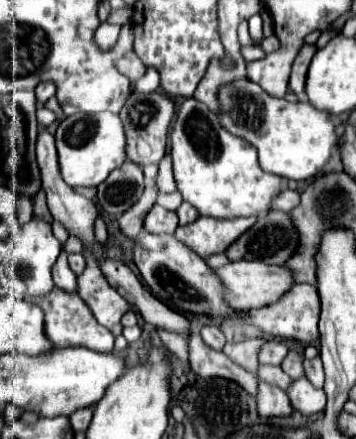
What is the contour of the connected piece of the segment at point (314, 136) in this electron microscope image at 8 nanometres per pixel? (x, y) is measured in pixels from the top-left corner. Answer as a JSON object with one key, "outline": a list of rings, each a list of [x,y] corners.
{"outline":[[[246,77],[224,85],[218,91],[218,103],[222,103],[222,113],[218,113],[222,127],[252,143],[258,149],[260,167],[284,179],[304,181],[320,175],[332,155],[332,147],[340,143],[328,113],[318,111],[310,103],[288,103],[270,97],[262,87],[254,85]]]}

